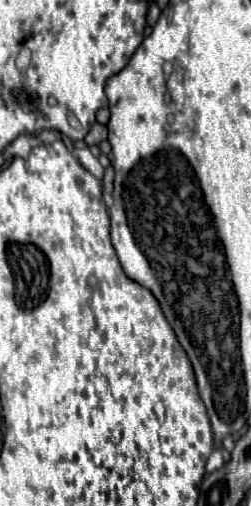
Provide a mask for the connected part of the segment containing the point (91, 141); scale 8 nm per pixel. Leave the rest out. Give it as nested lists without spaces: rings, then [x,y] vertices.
[[[95,122],[85,137],[88,146],[97,145],[108,137],[107,126]]]

